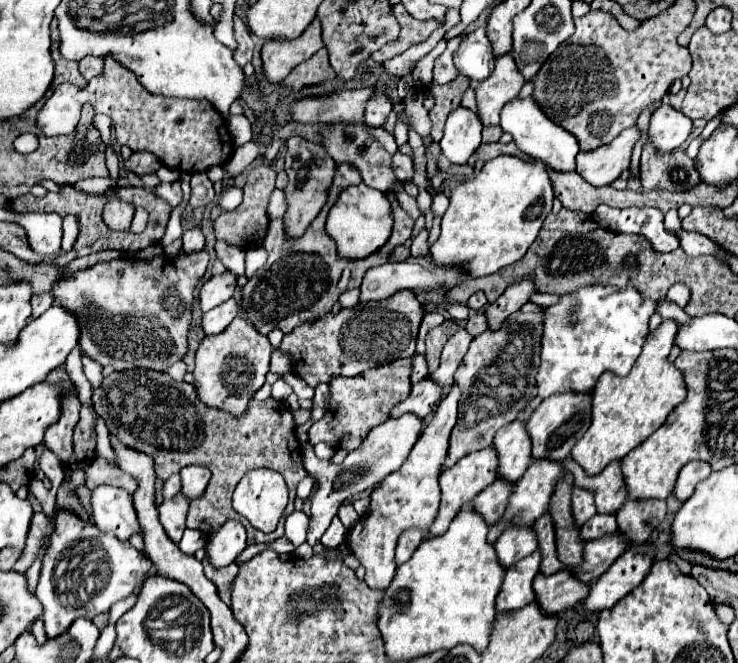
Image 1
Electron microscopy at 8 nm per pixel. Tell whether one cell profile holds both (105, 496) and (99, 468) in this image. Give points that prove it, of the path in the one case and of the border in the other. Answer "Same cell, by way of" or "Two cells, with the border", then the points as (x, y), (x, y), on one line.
Two cells, with the border (92, 490), (93, 488), (99, 486), (111, 485), (126, 490), (128, 493), (130, 493), (130, 495), (132, 495)

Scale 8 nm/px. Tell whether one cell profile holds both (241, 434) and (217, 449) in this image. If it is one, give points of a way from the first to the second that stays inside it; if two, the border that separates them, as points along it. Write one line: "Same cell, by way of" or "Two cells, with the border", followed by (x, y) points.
Same cell, by way of (231, 443)

